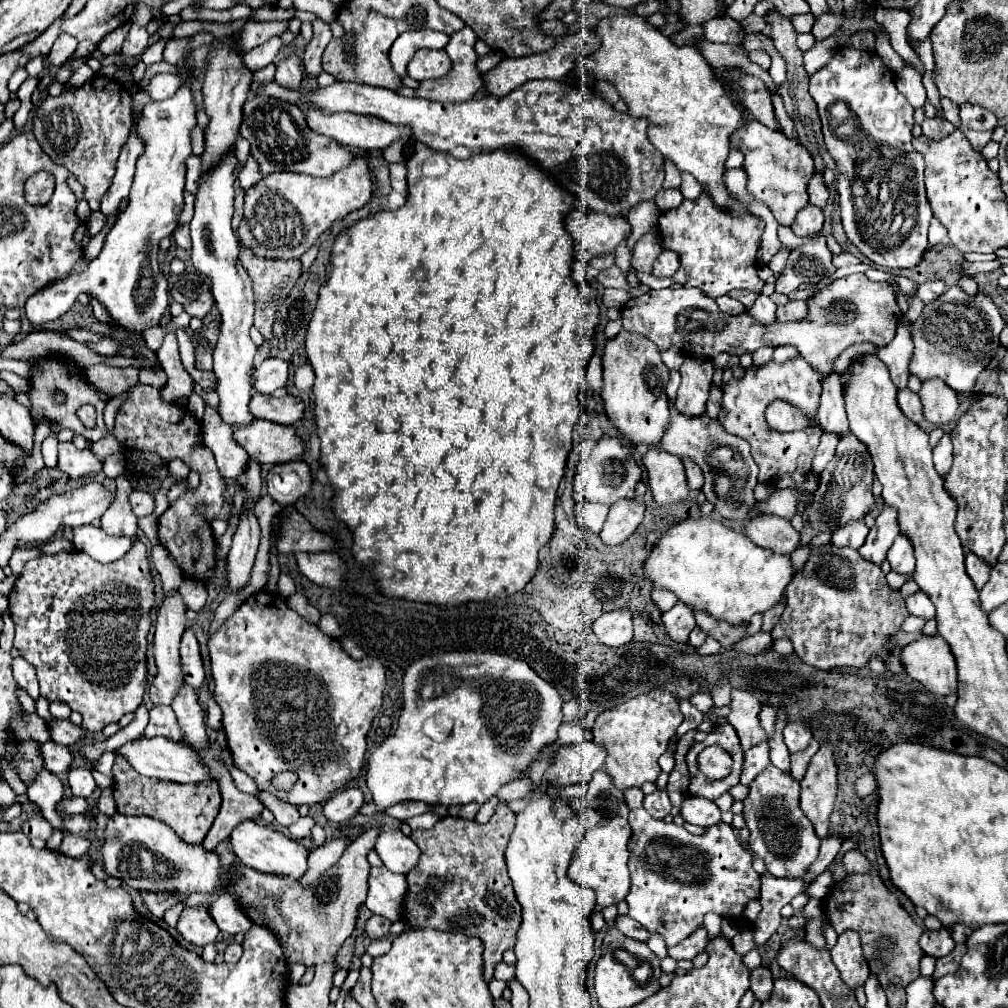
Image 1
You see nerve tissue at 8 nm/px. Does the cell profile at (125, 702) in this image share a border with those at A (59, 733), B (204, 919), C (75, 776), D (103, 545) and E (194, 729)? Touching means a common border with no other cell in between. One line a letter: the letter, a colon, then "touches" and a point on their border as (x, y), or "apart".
A: touches (85, 729)
B: apart
C: apart
D: touches (95, 558)
E: apart

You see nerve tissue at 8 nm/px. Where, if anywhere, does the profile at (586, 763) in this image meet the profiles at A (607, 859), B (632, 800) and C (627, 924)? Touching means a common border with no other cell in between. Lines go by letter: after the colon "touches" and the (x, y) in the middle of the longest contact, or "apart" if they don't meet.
A: touches (593, 774)
B: apart
C: apart

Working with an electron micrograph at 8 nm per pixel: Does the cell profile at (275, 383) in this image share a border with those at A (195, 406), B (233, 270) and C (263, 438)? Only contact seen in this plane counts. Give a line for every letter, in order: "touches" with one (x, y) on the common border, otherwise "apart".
A: apart
B: touches (253, 376)
C: apart

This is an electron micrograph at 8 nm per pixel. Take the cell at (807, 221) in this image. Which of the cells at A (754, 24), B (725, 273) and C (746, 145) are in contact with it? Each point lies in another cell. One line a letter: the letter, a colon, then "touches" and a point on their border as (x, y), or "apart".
A: apart
B: apart
C: touches (798, 212)

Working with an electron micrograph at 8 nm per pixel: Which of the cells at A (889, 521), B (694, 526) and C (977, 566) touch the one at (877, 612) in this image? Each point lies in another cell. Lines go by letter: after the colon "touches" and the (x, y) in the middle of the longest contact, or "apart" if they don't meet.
A: touches (867, 558)
B: touches (789, 582)
C: apart

